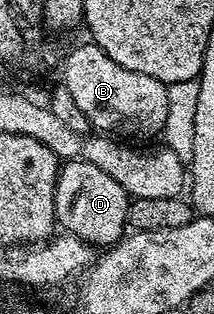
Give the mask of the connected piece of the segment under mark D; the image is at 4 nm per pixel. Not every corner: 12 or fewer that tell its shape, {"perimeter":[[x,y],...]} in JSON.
{"perimeter":[[85,159],[58,169],[57,222],[89,245],[124,237],[130,201]]}

